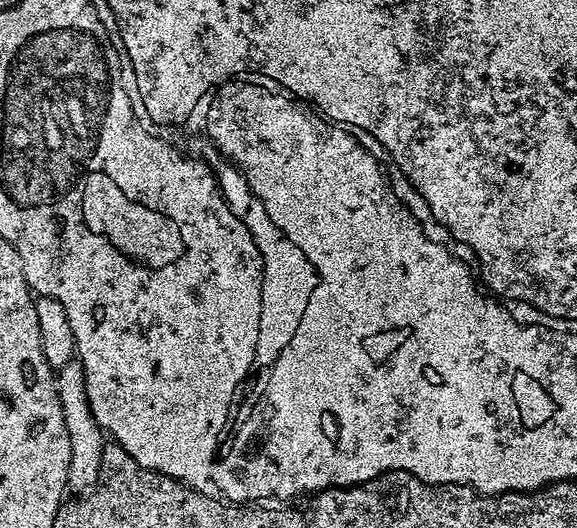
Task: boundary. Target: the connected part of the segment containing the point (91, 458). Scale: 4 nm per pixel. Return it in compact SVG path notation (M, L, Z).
M79 360L67 362L55 375L54 394L58 399L58 409L62 412L66 432L70 432L70 472L68 473L68 490L80 496L91 491L100 481L102 468L102 452L106 448L106 435L100 429L98 420L94 420L94 412L90 408L90 400L86 396L86 376L84 366Z

